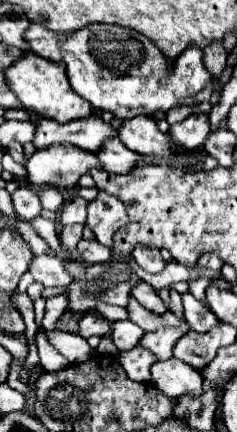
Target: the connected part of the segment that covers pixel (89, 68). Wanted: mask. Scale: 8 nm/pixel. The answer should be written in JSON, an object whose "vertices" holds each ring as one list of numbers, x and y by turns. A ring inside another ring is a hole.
{"vertices":[[33,22,25,32,25,38,37,56,67,66,71,88,89,100,93,108,107,110,123,120,141,114,151,116,155,112,167,112,179,106,183,98,193,98,213,78,203,64,203,50,195,46,187,48,169,70,165,56,149,38,121,26,93,24,69,36,59,36,43,24]]}

